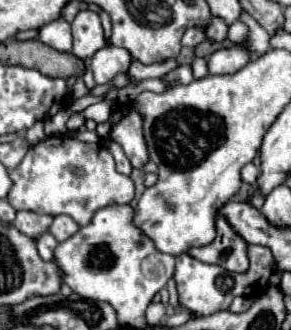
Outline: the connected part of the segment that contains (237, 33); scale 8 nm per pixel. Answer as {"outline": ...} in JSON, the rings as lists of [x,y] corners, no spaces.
{"outline":[[[235,21],[235,23],[231,23],[229,29],[227,29],[227,37],[229,37],[229,41],[233,41],[233,43],[241,43],[241,41],[247,39],[247,27],[245,27],[243,23]]]}

